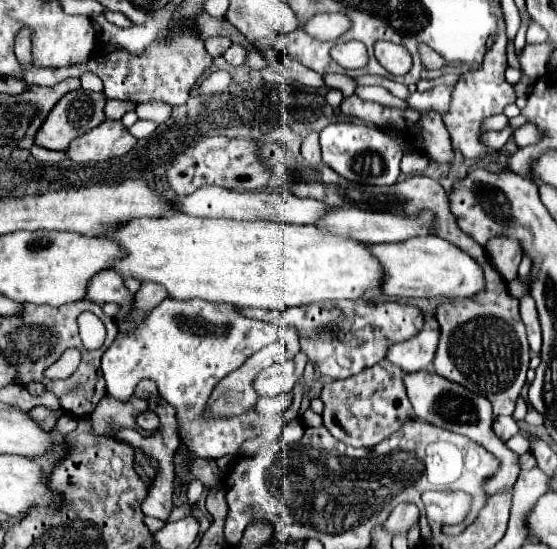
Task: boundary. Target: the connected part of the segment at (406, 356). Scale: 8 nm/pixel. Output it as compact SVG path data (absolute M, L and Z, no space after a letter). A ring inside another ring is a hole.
M428 314L424 320L422 332L418 332L416 336L412 336L406 342L392 344L388 348L386 358L392 364L396 364L404 374L414 374L414 372L426 370L434 362L438 340L440 340L440 326L438 326L436 318Z

